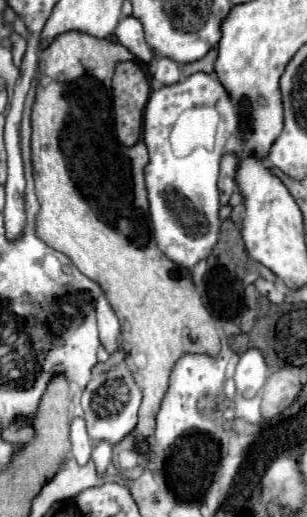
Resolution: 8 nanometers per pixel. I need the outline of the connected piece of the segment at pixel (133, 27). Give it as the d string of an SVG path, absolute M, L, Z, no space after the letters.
M132 16L130 18L122 18L120 24L116 26L116 32L114 34L118 38L118 44L122 44L124 48L128 48L142 64L146 64L146 66L152 64L154 52L146 44L144 30L142 30L142 24L138 20L134 20Z

